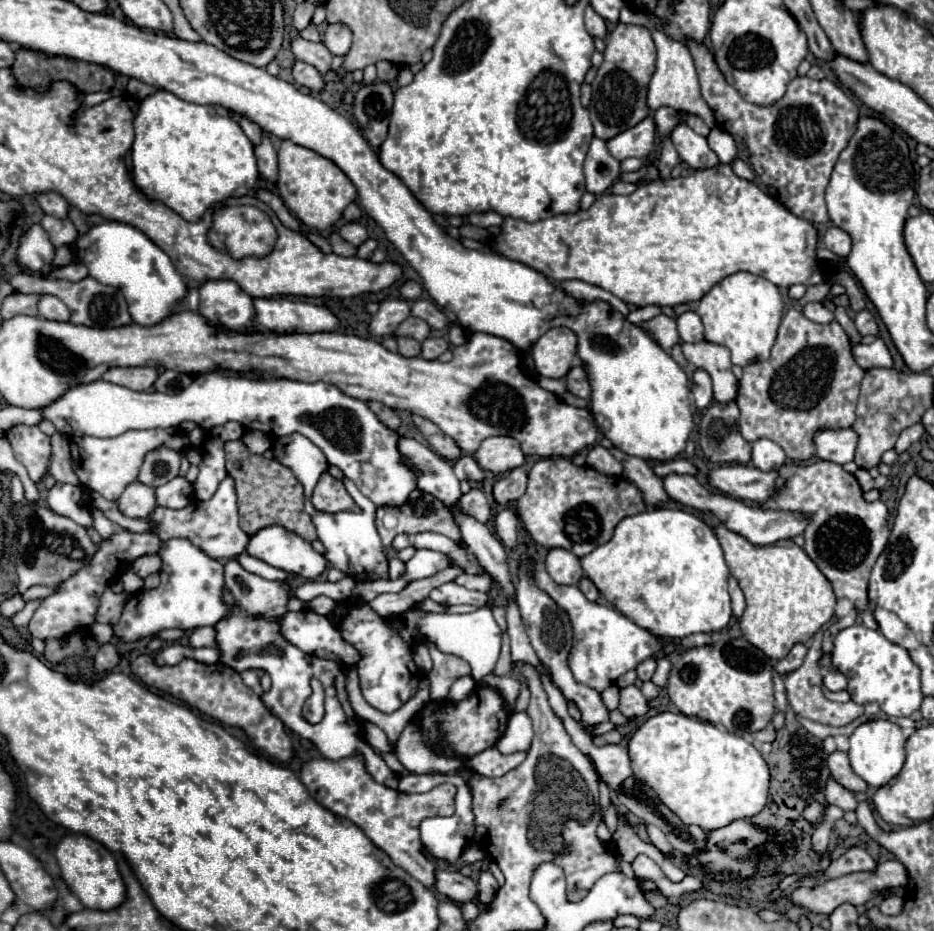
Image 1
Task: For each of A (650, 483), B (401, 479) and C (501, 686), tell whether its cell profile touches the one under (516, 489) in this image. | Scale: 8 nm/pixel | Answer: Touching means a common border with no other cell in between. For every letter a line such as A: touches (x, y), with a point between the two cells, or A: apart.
A: apart
B: apart
C: apart

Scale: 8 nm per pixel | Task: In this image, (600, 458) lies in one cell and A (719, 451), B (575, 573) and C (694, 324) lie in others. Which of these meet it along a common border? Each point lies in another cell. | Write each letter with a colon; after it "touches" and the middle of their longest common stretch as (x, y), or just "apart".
A: apart
B: apart
C: apart

